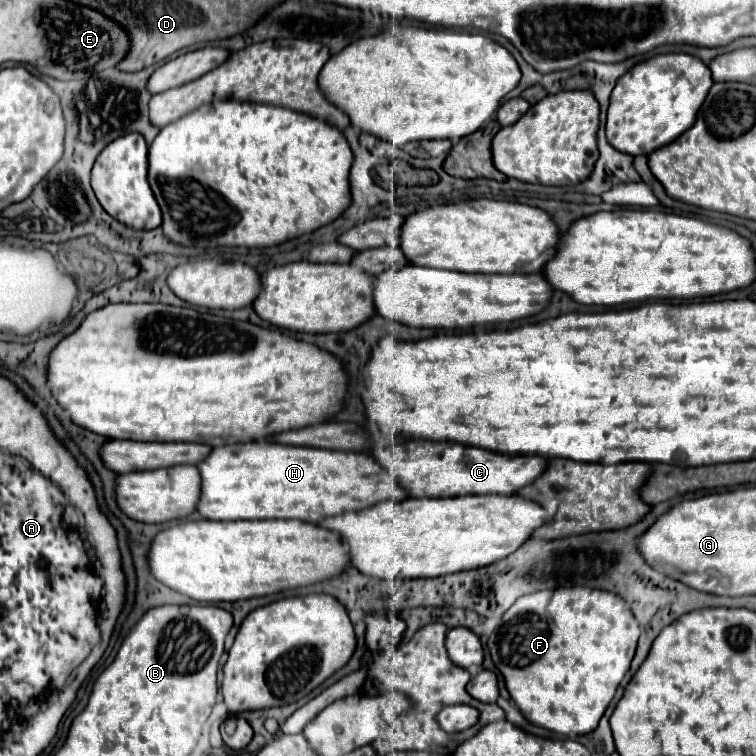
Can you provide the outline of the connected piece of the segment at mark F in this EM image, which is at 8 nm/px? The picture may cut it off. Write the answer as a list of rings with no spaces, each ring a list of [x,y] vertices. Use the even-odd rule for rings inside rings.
[[[569,586],[521,596],[503,614],[501,626],[491,632],[487,648],[495,666],[505,678],[511,700],[519,706],[529,722],[561,736],[581,736],[597,728],[605,708],[615,696],[619,682],[629,670],[637,640],[639,624],[627,600],[607,590]]]

